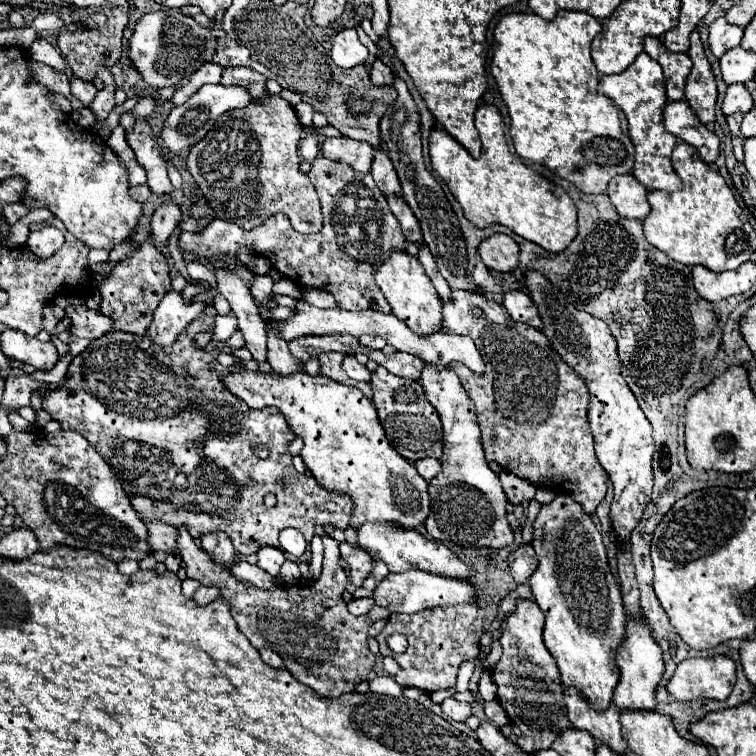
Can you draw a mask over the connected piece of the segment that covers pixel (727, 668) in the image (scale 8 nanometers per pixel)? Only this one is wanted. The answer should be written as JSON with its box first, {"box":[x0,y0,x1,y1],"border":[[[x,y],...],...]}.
{"box":[666,656,736,700],"border":[[[728,656],[690,658],[678,664],[666,684],[666,692],[676,700],[716,698],[726,700],[736,682],[736,664]]]}

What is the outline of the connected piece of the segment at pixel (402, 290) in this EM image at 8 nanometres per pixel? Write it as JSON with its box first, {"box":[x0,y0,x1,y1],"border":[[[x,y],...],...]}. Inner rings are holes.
{"box":[376,252,442,334],"border":[[[390,252],[388,260],[384,260],[384,264],[376,270],[376,284],[392,306],[392,314],[404,320],[416,334],[430,334],[440,330],[442,300],[436,296],[436,288],[428,280],[418,258],[408,252]]]}

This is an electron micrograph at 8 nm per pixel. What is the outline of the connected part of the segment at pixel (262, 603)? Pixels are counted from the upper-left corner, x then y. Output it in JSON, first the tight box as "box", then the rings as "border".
{"box":[176,526,376,698],"border":[[[176,526],[176,530],[178,552],[188,566],[188,578],[220,588],[220,594],[232,606],[232,616],[236,618],[240,632],[252,646],[278,652],[292,676],[324,698],[338,698],[346,692],[354,692],[358,682],[370,678],[376,662],[376,656],[368,648],[368,628],[372,622],[368,616],[352,616],[346,608],[342,594],[350,580],[338,562],[340,550],[334,538],[328,534],[322,536],[324,562],[318,580],[312,584],[276,584],[276,588],[262,590],[236,580],[228,568],[220,568],[220,564],[194,542],[188,528]]]}

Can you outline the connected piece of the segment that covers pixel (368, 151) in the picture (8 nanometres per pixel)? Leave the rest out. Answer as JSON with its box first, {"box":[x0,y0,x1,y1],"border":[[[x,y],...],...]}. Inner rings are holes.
{"box":[322,136,374,174],"border":[[[338,136],[338,138],[326,138],[322,142],[322,156],[328,160],[346,162],[352,168],[356,168],[356,172],[366,174],[370,172],[374,148],[368,142],[356,142],[352,138]]]}

